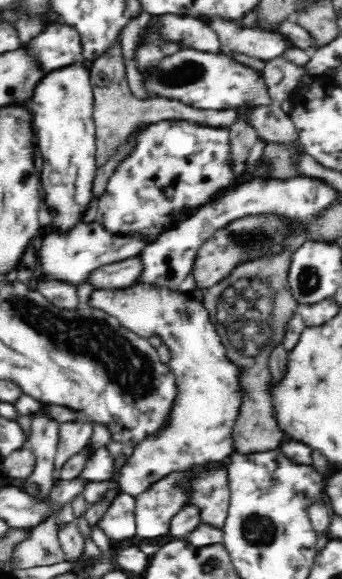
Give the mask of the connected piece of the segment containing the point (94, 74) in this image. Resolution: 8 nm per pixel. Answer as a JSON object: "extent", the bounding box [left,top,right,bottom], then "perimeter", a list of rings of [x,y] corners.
{"extent":[90,44,236,168],"perimeter":[[[121,44],[104,56],[93,60],[93,68],[90,71],[90,85],[94,94],[93,121],[95,124],[96,168],[108,163],[122,147],[128,145],[128,141],[134,137],[138,129],[150,125],[152,122],[165,120],[185,120],[209,127],[228,128],[235,123],[236,109],[194,109],[184,102],[158,98],[142,100],[136,98],[126,80],[124,56]]]}

